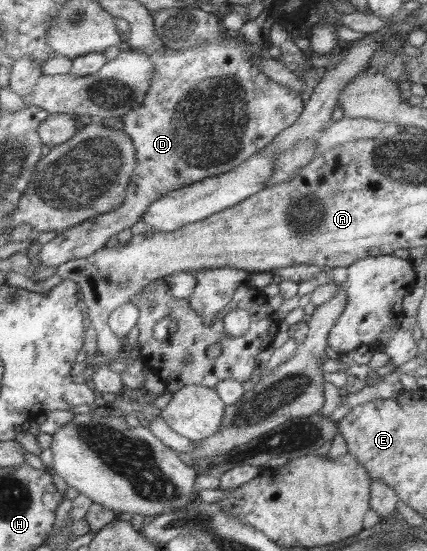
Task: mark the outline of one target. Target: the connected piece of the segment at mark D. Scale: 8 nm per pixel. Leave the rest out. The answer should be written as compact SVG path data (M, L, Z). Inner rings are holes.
M225 34L220 42L182 49L164 48L162 54L148 54L154 74L150 86L140 104L132 106L122 118L123 131L135 145L136 167L128 184L126 201L115 211L96 215L75 227L58 233L51 241L42 245L43 267L59 267L70 260L82 259L114 242L116 234L138 222L147 207L171 191L187 187L200 180L218 176L242 165L252 154L264 149L274 136L291 126L303 109L299 93L292 88L276 84L264 76L252 62L254 55L266 55L266 49L245 42L234 34Z

